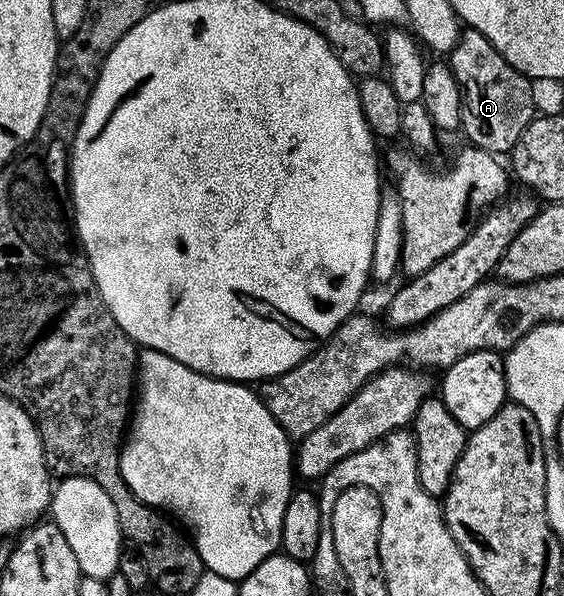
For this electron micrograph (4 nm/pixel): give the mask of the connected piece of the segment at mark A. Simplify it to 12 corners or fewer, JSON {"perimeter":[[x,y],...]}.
{"perimeter":[[469,28],[448,53],[465,141],[499,156],[536,116],[531,79]]}

